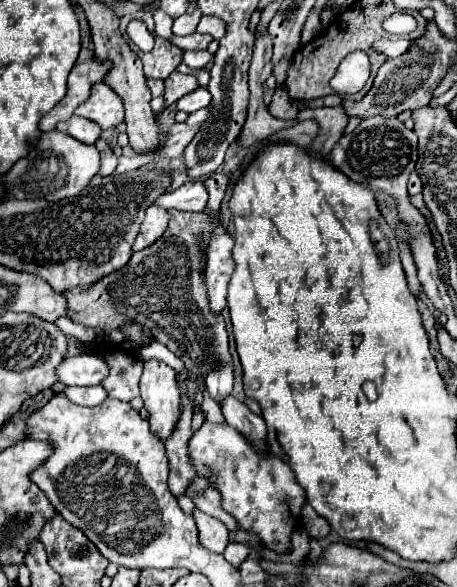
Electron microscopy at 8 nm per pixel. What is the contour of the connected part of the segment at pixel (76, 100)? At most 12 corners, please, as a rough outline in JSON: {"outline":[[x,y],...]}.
{"outline":[[96,59],[74,65],[64,99],[40,119],[40,131],[88,99],[90,87],[102,81],[112,63]]}

